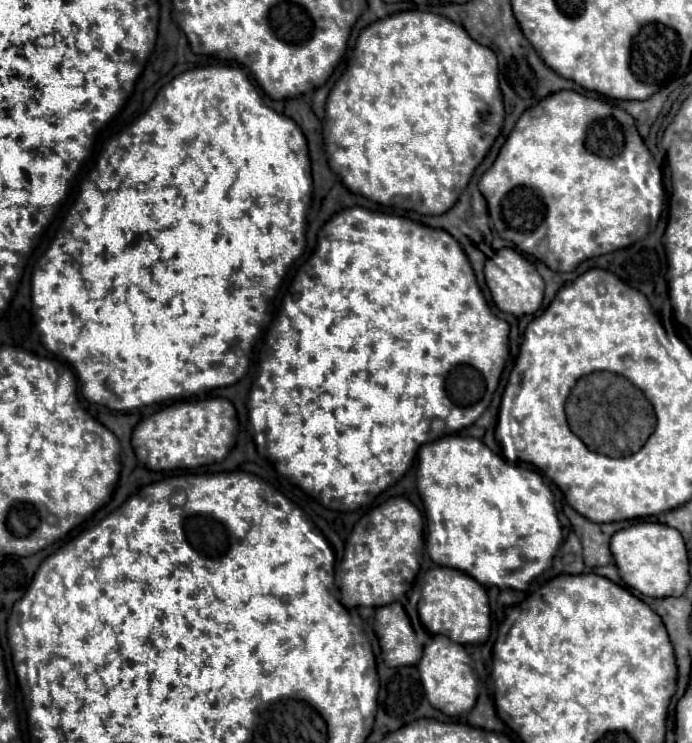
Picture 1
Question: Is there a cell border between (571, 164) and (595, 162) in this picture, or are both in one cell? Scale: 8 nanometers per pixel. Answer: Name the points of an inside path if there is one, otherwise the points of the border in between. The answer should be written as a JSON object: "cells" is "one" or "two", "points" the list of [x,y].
{"cells":"one","points":[[593,160]]}

